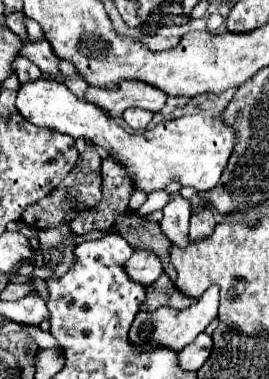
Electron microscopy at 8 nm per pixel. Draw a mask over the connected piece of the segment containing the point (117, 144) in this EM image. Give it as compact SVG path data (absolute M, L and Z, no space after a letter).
M38 79L20 85L16 107L20 115L34 125L68 133L74 139L84 137L90 139L94 145L106 147L110 155L128 169L134 187L144 193L164 189L172 179L178 179L182 185L190 185L198 191L214 189L236 145L236 133L232 125L222 119L220 113L184 115L160 123L144 133L130 135L114 119L104 117L104 113L98 111L94 105L80 101L68 87L50 79Z

